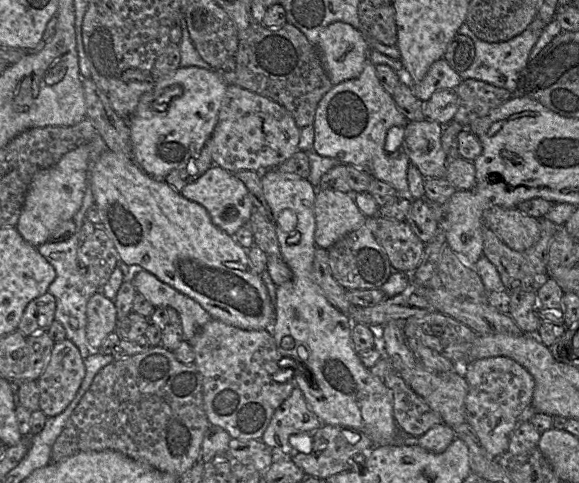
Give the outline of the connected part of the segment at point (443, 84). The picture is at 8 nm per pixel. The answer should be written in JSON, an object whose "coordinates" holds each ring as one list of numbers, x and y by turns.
{"coordinates":[[444,58,435,61,424,78,418,83,411,84,410,77,404,68,400,78,411,88,413,94,423,102,429,100,434,92,455,89,462,82,460,74,453,70]]}

